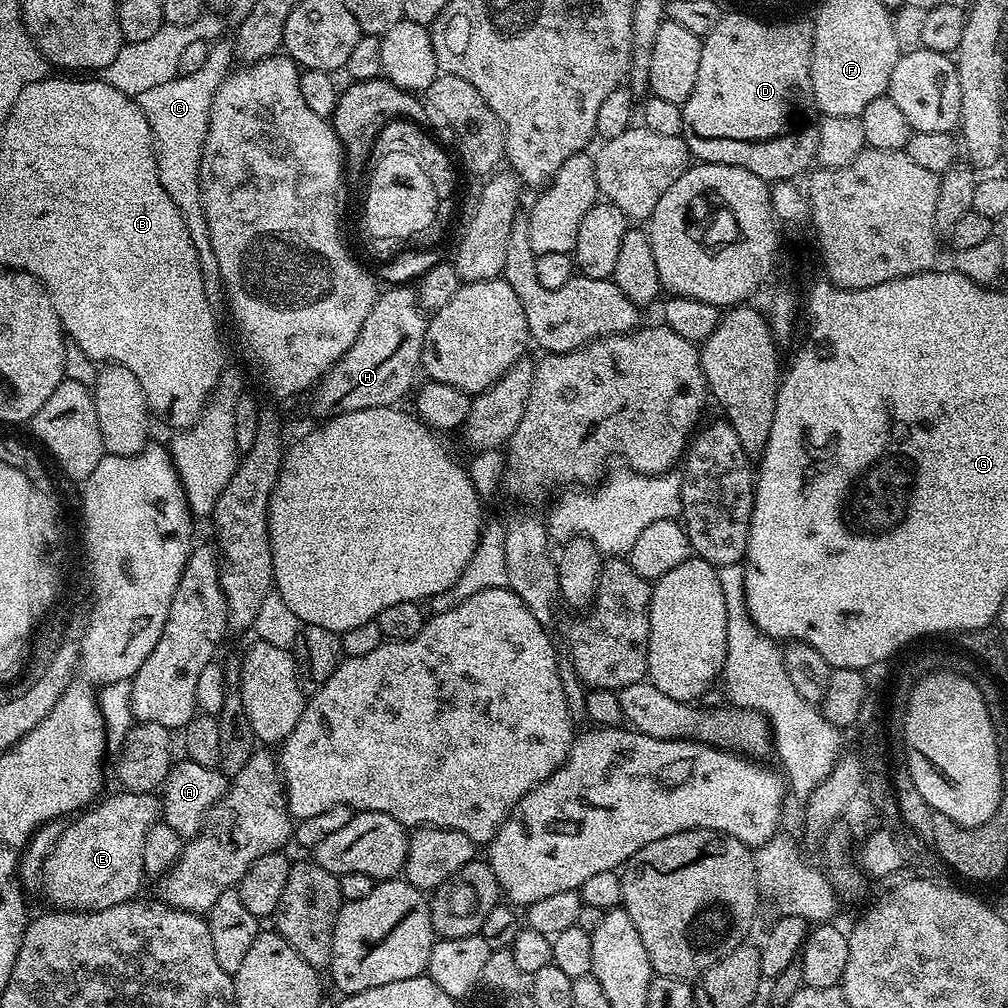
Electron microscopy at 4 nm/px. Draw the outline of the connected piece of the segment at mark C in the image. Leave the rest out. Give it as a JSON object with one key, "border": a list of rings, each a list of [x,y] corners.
{"border":[[[220,38],[209,47],[206,63],[194,74],[177,75],[168,82],[159,83],[150,90],[141,92],[138,103],[150,130],[156,147],[156,165],[162,190],[170,194],[170,202],[178,206],[186,230],[190,230],[190,242],[198,254],[198,266],[202,270],[202,286],[206,288],[206,298],[214,306],[224,300],[224,284],[218,274],[218,258],[214,258],[214,246],[210,246],[210,226],[206,226],[206,214],[200,193],[200,159],[202,146],[206,142],[208,129],[208,107],[224,77],[234,68],[232,40]]]}

